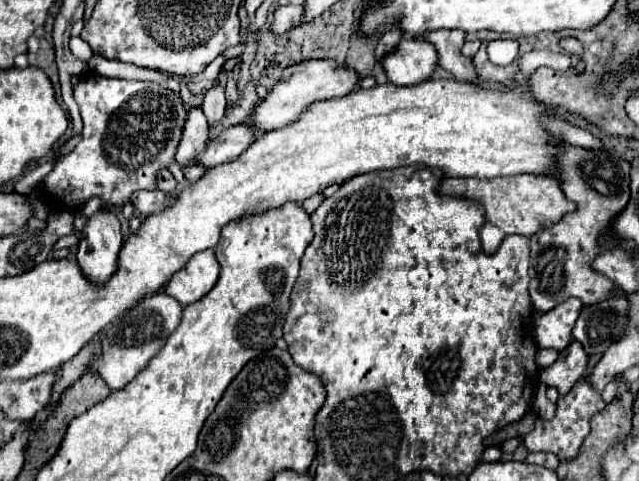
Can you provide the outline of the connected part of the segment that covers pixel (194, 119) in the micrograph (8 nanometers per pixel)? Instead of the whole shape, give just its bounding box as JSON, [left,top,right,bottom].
[176,106,208,166]

